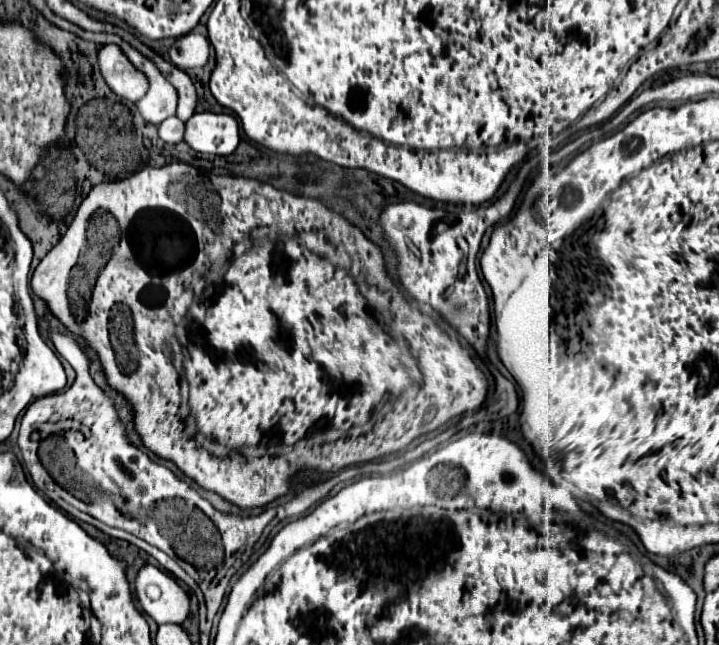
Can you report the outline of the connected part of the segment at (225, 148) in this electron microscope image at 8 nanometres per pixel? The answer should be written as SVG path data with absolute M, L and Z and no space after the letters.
M196 113L186 121L184 141L200 153L230 155L240 141L238 121L226 113Z

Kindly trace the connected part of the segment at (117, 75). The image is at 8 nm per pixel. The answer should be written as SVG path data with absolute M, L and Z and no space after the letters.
M104 45L98 53L98 65L108 87L128 99L140 101L148 91L148 77L138 71L118 45Z

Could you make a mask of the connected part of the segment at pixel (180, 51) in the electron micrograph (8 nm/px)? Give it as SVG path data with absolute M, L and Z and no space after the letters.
M194 31L178 37L174 41L174 45L170 47L170 61L178 69L184 69L184 71L206 65L208 55L210 55L208 39L200 33L194 33Z

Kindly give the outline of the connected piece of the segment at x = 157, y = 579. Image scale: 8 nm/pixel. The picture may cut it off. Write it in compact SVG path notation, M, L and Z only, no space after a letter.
M154 565L140 569L136 577L138 601L158 625L176 623L182 625L190 615L190 597L176 583L176 579Z

